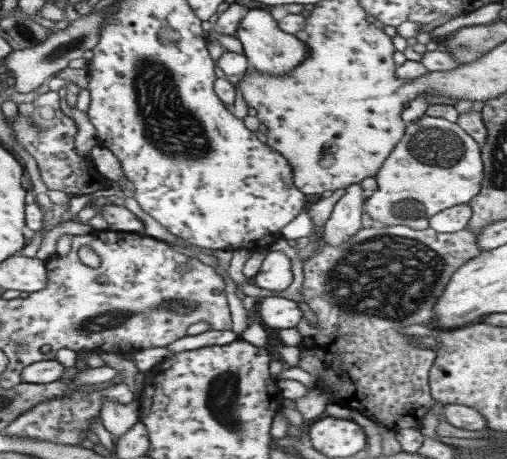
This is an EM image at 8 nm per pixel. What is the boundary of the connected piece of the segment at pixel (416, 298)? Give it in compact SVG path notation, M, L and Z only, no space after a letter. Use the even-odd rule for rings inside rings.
M404 224L404 225L394 225L394 226L392 226L392 225L390 225L390 226L386 226L386 227L384 227L384 226L383 226L383 227L380 227L380 228L371 228L371 227L368 227L368 228L361 228L361 229L360 229L360 230L358 230L358 232L355 232L355 233L354 233L354 234L353 234L353 235L352 235L352 236L349 236L349 237L348 237L348 238L347 238L347 239L346 239L346 240L344 240L344 242L341 242L341 243L340 243L340 244L338 244L338 246L330 246L330 245L324 245L324 244L323 244L323 245L322 245L322 246L321 246L321 247L320 247L320 248L319 248L319 249L318 249L318 250L316 250L316 252L314 252L314 254L312 254L312 256L309 256L309 257L308 257L308 258L307 258L307 259L304 259L304 260L303 260L303 265L302 265L302 268L301 268L301 273L302 273L302 276L303 276L303 279L302 279L302 282L301 282L301 284L300 284L300 286L299 286L299 293L300 293L300 294L301 294L301 295L302 295L302 296L303 296L303 302L304 302L304 303L305 303L305 304L306 304L306 305L307 305L307 307L308 307L308 308L309 308L309 309L310 309L310 310L311 310L311 311L312 311L312 312L313 312L313 313L314 313L314 316L316 316L316 318L315 318L315 319L316 319L316 324L315 324L315 325L311 325L311 324L310 324L310 323L309 323L309 322L308 322L308 321L307 321L307 320L306 320L306 319L305 319L305 318L304 318L304 317L302 317L302 318L301 318L301 319L300 319L300 320L299 320L299 321L298 321L298 324L297 324L297 325L296 325L296 326L295 326L295 328L297 328L297 331L298 331L298 332L299 332L299 334L300 334L300 336L301 336L301 338L300 338L300 342L299 342L299 343L298 343L298 344L297 344L297 346L296 346L296 347L297 347L297 349L298 349L298 352L300 352L300 360L298 360L298 362L296 362L296 364L295 364L295 366L297 366L297 367L298 367L298 368L300 368L300 370L304 370L304 372L308 372L308 374L311 374L311 375L312 375L312 376L314 376L314 378L316 378L316 384L315 384L315 388L318 388L318 389L319 389L319 390L321 390L321 391L322 391L322 392L323 392L323 393L324 393L324 394L325 394L325 395L326 395L326 398L327 398L327 400L330 400L330 402L334 402L334 404L340 404L340 406L345 406L345 407L346 407L346 408L348 408L348 409L349 409L349 410L350 410L350 411L352 411L352 410L355 410L355 411L356 411L356 412L359 412L359 413L360 413L360 414L363 414L363 415L364 415L364 416L367 416L367 417L368 417L368 418L369 418L369 419L371 419L371 420L372 420L372 421L375 421L375 422L376 422L376 423L379 423L379 424L380 424L380 425L382 425L382 426L383 426L383 427L384 427L384 428L387 428L387 429L388 429L388 430L392 430L392 431L397 431L397 430L400 430L400 429L401 429L401 428L415 428L415 429L420 429L420 426L422 426L422 425L421 425L421 420L422 420L422 419L423 419L423 418L424 418L424 416L426 416L426 414L430 414L430 412L434 412L434 414L438 414L438 418L439 418L439 420L440 420L440 421L441 421L441 420L445 420L445 418L444 418L444 415L443 415L443 404L442 404L442 403L439 403L439 402L438 402L438 401L435 401L435 400L434 400L434 399L433 399L433 398L432 398L432 395L431 395L431 394L430 394L430 391L429 391L429 384L428 384L428 383L427 383L427 374L428 374L428 371L429 371L429 368L430 368L430 367L431 367L431 364L432 364L432 361L434 361L434 358L435 358L435 353L434 353L434 352L432 352L432 350L430 350L430 348L426 348L426 347L423 347L423 346L422 346L422 345L420 345L420 344L416 344L416 342L414 342L414 340L412 340L412 336L408 336L408 335L406 335L406 334L403 334L403 333L402 333L402 331L401 331L401 330L402 330L402 328L404 328L404 326L410 326L410 324L426 324L426 322L430 322L430 320L432 320L432 316L434 316L434 312L432 312L432 308L434 308L434 300L438 300L438 294L442 294L442 288L444 288L444 286L445 286L445 284L446 284L446 282L448 282L448 281L449 281L449 280L450 280L450 277L451 277L451 274L452 274L452 273L453 273L453 272L454 272L454 271L455 271L455 270L456 270L456 269L457 269L457 268L458 268L458 267L459 267L459 266L462 266L462 263L464 263L464 262L466 262L466 261L467 261L467 260L468 260L468 259L469 259L469 258L474 258L474 257L475 257L475 256L478 256L478 255L479 255L479 254L480 254L480 253L481 253L481 251L482 251L482 250L480 250L480 249L479 249L479 246L478 246L478 245L477 245L477 240L476 240L476 239L475 239L475 235L476 235L476 234L475 234L475 233L472 233L472 232L471 232L471 231L468 231L468 230L467 230L467 229L466 229L466 228L464 228L464 229L462 229L462 230L459 230L459 231L458 231L458 232L453 232L453 233L439 233L439 232L436 232L436 231L435 231L435 230L432 230L432 229L431 229L431 228L430 228L430 227L426 227L426 228L425 228L425 229L422 229L422 230L420 230L420 229L416 229L416 230L414 230L414 229L411 229L411 225L409 225L409 224ZM335 358L338 358L338 360L340 360L340 363L339 363L339 364L338 364L338 368L336 368L336 370L333 370L333 369L332 369L332 368L331 368L331 367L330 367L330 364L332 364L332 361L333 361L333 360L334 360L334 359L335 359ZM326 370L332 370L332 372L334 372L334 374L335 374L335 375L336 375L336 378L338 378L338 382L336 382L336 385L331 385L331 384L329 384L329 383L325 383L325 381L324 381L324 380L323 380L323 379L322 379L322 377L321 377L321 375L320 375L320 374L322 374L322 372L326 372Z

